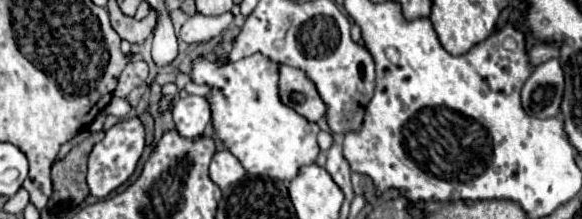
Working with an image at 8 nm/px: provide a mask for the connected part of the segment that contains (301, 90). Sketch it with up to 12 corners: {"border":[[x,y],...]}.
{"border":[[278,66],[278,96],[310,122],[324,116],[304,72]]}

